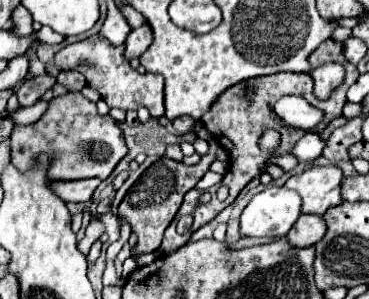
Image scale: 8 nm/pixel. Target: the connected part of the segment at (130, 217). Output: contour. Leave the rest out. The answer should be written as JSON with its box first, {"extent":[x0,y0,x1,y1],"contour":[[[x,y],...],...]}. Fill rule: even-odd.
{"extent":[118,137,220,253],"contour":[[[210,137],[208,143],[210,143],[210,149],[200,159],[200,163],[196,163],[196,165],[184,165],[184,163],[172,161],[168,157],[162,157],[160,161],[156,161],[154,165],[150,165],[140,175],[140,179],[128,189],[128,195],[124,197],[124,201],[118,207],[118,217],[124,219],[132,227],[132,233],[138,237],[138,245],[136,245],[138,253],[154,253],[160,247],[164,231],[172,223],[172,219],[176,217],[176,213],[178,213],[178,209],[182,205],[184,195],[190,189],[194,189],[196,183],[210,169],[210,165],[214,161],[216,151],[218,151],[220,145],[218,145],[218,141],[214,137]]]}

